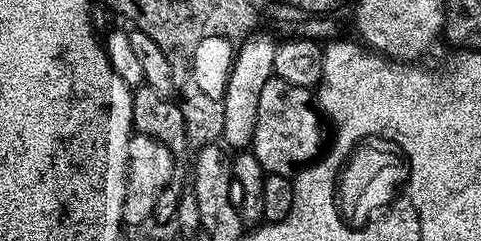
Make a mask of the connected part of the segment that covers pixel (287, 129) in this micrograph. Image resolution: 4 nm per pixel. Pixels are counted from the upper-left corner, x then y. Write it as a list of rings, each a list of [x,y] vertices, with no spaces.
[[[278,78],[265,82],[265,87],[261,89],[261,102],[257,106],[257,124],[250,146],[250,151],[255,153],[265,173],[291,176],[320,155],[324,144],[319,116],[321,112],[313,99],[312,89],[293,86],[293,82]]]

